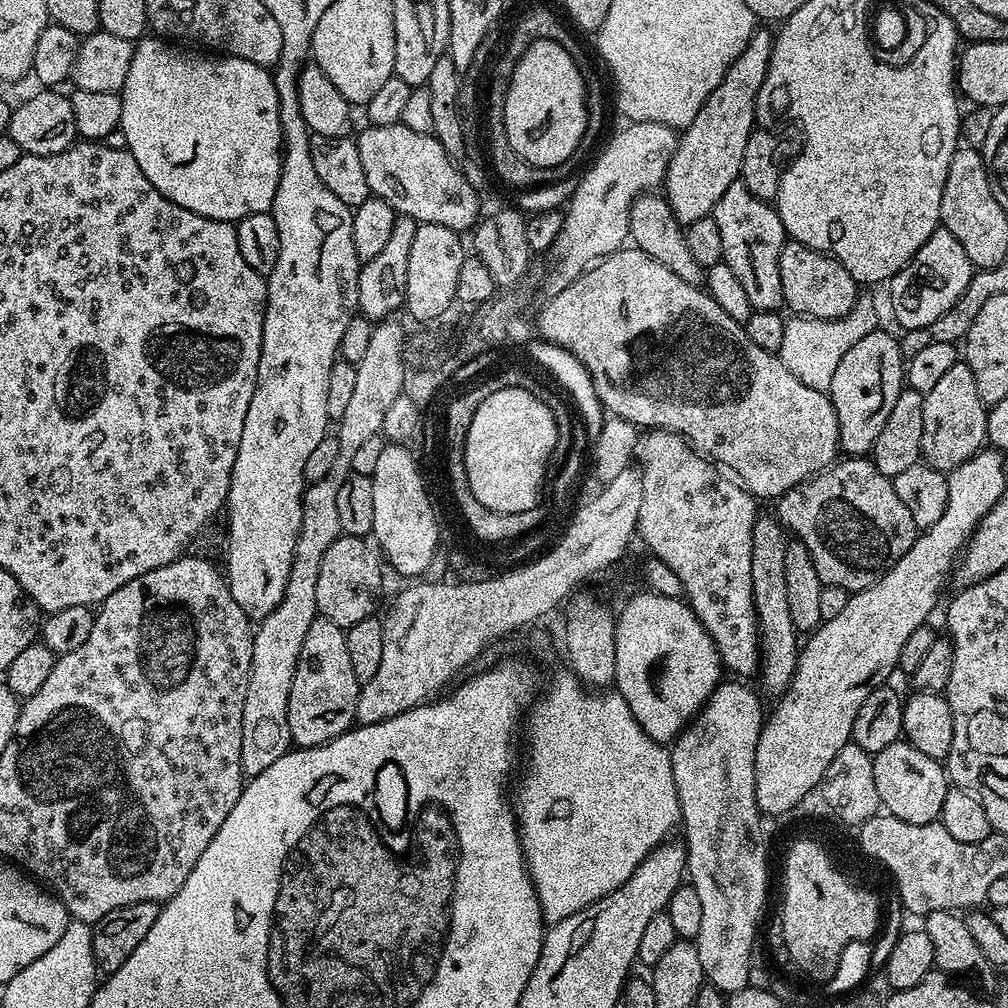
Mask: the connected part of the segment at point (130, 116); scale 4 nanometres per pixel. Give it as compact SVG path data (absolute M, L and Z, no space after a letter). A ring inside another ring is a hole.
M148 39L135 41L130 71L118 93L122 102L119 128L126 134L126 148L142 174L163 196L211 220L239 222L243 216L269 211L278 190L284 147L273 73L237 56L195 56L171 48L167 39Z

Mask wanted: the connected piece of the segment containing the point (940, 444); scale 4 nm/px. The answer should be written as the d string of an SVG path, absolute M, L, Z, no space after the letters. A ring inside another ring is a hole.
M958 362L930 391L924 393L922 406L922 450L923 463L929 464L945 474L954 471L976 452L985 447L988 439L988 408L978 398L978 385L970 366Z

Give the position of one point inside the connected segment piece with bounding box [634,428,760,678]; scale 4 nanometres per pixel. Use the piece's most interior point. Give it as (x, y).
(700, 523)

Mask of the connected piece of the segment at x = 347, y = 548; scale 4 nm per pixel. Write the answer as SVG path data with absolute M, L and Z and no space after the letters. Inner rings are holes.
M341 534L326 550L322 557L321 570L318 571L319 615L345 630L353 628L367 616L373 615L377 611L376 595L380 592L380 564L382 568L381 557L367 539Z

